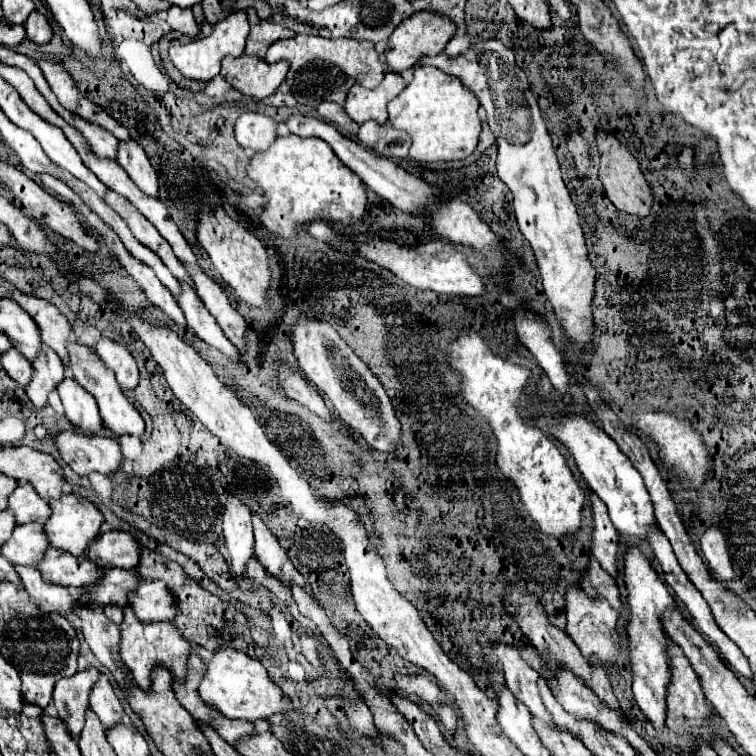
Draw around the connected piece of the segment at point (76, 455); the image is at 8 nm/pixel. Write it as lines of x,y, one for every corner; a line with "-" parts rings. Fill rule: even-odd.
59,431
53,437
55,447
59,449
63,461
81,477
87,477
91,471
109,475
119,469
123,461
119,443
111,437
85,435
81,431

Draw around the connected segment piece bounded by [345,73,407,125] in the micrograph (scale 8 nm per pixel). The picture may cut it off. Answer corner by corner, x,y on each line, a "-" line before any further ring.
387,73
385,79
375,89
353,85
347,95
345,111
359,125
369,119
383,125
387,121
387,103
395,99
405,89
405,85
407,83
399,73

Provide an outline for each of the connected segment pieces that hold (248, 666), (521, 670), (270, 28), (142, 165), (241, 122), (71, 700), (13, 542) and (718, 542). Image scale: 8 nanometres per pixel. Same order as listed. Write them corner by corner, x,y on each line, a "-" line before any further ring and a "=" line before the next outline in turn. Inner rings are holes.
227,645
219,647
215,651
213,661
207,663
207,673
203,675
199,693
209,705
213,705
217,711
221,711
229,719
257,721
257,719
269,719
271,715
287,713
293,709
291,697
287,697
273,683
273,679
269,677
269,673
257,659
251,659
243,651
237,651
=
497,641
497,643
493,643
493,649
495,649
495,655
499,657
499,661
503,665
505,681
507,681
507,687
511,689
511,693
523,705
527,705
531,715
551,723
549,711
541,703
539,689
537,689
539,673
527,661
523,661
523,657
515,645
505,643
505,641
=
249,11
249,25
251,25
251,33
247,37
247,47
245,47
247,55
259,55
265,59
265,53
271,43
275,43
277,39
283,39
283,37
287,37
287,39
295,37
295,31
291,31
279,23
273,23
273,21
263,21
253,11
=
129,139
129,141
119,141
117,145
117,163
129,173
133,183
147,195
157,197
157,173
153,165
149,163
149,157
145,149
=
243,113
235,125
235,137
243,149
265,151
277,139
277,123
259,113
=
89,667
85,671
77,671
71,677
63,677
55,685
53,691
55,707
75,739
79,737
85,725
85,709
89,707
89,689
93,687
93,681
97,681
97,677
99,671
95,667
=
43,523
17,525
11,539
1,547
1,553
13,565
37,565
49,549
=
709,527
701,535
701,551
709,563
709,569
713,571
713,575
719,583
733,581
733,569
731,569
731,561
727,555
725,537
719,527

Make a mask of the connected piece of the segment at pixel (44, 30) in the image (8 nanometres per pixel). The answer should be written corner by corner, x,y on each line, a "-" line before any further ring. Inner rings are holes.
33,11
27,21
25,21
25,29
27,29
27,37
33,41
33,43
49,43
51,37
53,37
53,31
51,31
51,25
47,21
45,15
41,15
39,11

